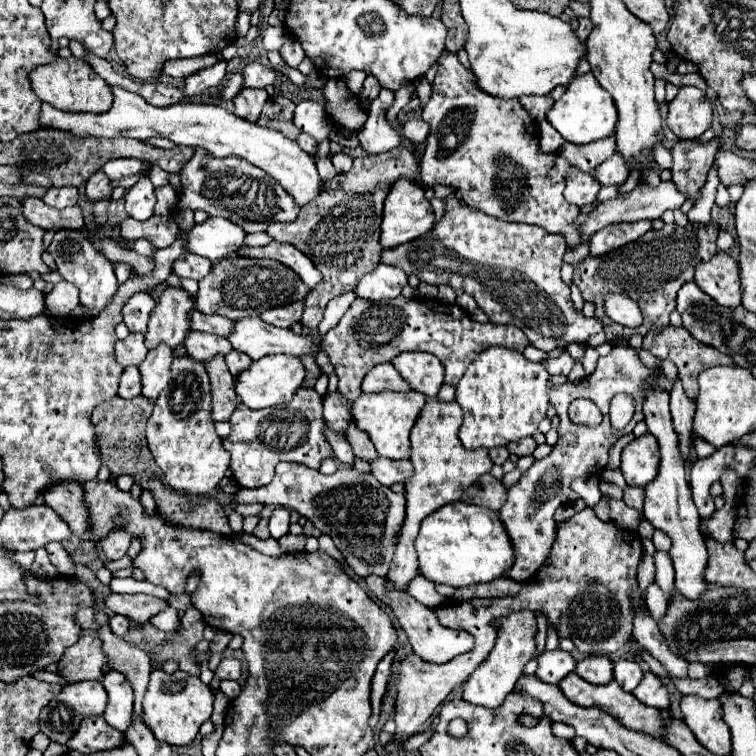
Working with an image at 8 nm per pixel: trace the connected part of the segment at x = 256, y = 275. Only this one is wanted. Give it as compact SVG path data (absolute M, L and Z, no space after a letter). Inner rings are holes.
M229 256L219 260L211 268L209 276L199 280L195 308L205 314L221 314L231 320L239 320L247 316L261 316L265 310L291 304L293 300L303 300L307 294L309 290L301 284L301 278L277 260Z

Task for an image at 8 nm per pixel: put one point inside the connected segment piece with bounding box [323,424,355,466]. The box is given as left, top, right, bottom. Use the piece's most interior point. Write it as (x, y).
(340, 446)

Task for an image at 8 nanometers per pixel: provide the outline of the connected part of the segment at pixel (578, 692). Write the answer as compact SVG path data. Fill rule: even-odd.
M571 672L569 676L565 676L565 678L559 682L559 688L561 688L561 692L563 692L571 702L575 702L575 704L579 704L579 706L597 706L597 708L601 708L603 712L609 712L609 714L617 716L617 720L621 720L627 728L645 730L645 732L649 732L649 734L655 736L655 738L661 738L661 734L663 734L663 724L661 724L659 710L641 704L637 698L633 698L629 692L625 692L615 680L611 680L609 684L599 686L599 684L589 684L589 682L583 680L579 674Z

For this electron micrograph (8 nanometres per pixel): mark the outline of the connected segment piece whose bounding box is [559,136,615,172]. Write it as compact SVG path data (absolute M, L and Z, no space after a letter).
M609 136L609 138L601 138L601 140L595 140L595 142L589 142L589 144L583 144L583 146L575 146L575 144L569 144L565 142L559 150L563 152L565 158L569 158L575 166L579 166L581 170L585 172L593 172L605 158L609 158L611 154L609 152L603 152L603 142L605 144L611 144L611 154L615 150L615 136Z

